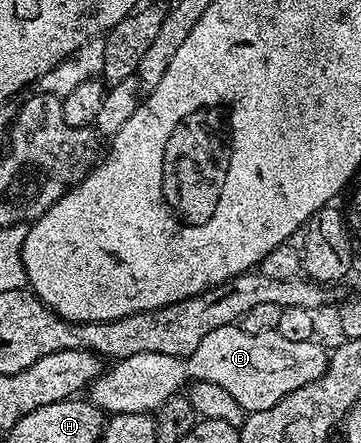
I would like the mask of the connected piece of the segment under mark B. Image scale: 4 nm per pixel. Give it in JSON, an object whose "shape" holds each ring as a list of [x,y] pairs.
{"shape":[[[230,325],[211,329],[211,333],[207,333],[207,337],[203,337],[203,341],[199,341],[197,348],[184,357],[167,353],[135,353],[126,359],[116,360],[111,365],[114,367],[106,366],[99,378],[89,384],[87,398],[90,403],[94,403],[96,407],[106,413],[115,415],[124,411],[153,413],[156,412],[159,405],[163,405],[163,401],[178,394],[190,381],[201,380],[214,382],[227,389],[227,392],[235,397],[246,413],[262,411],[271,409],[271,405],[275,405],[283,397],[287,397],[287,393],[321,378],[329,367],[329,357],[330,352],[324,351],[313,339],[291,341],[288,337],[283,337],[277,330],[247,332],[239,325]]]}

